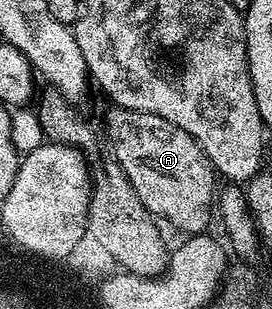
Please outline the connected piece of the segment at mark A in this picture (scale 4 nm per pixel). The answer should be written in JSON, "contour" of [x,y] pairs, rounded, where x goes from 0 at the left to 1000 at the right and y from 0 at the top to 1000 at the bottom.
{"contour":[[[419,343],[390,369],[390,395],[390,434],[419,482],[412,508],[471,570],[485,608],[500,608],[515,660],[585,709],[614,706],[647,741],[673,744],[673,761],[746,754],[794,654],[794,553],[728,456],[691,440],[676,414],[647,414],[647,401],[618,401],[618,388],[588,375],[559,375],[559,362]]]}

